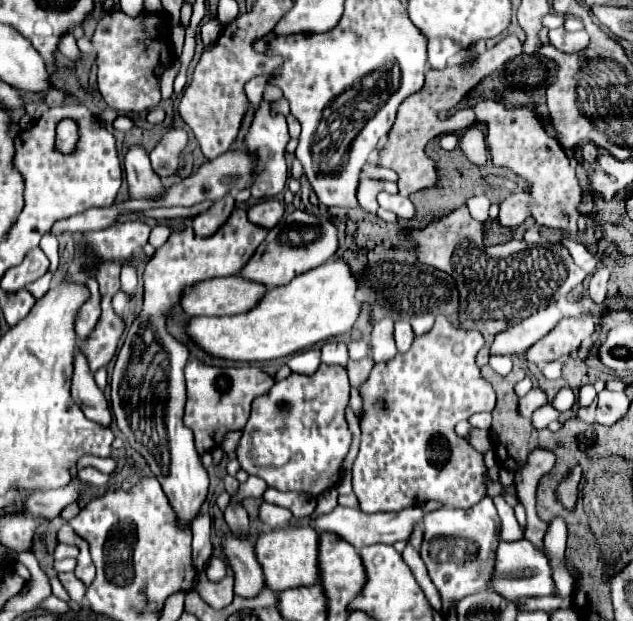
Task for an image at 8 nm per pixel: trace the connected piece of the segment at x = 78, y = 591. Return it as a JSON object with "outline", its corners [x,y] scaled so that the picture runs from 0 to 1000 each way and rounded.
{"outline":[[[93,923],[93,932],[96,932],[100,945],[106,948],[106,955],[112,958],[112,965],[115,965],[118,971],[128,971],[131,961],[134,961],[134,952],[137,952],[134,939],[125,936],[125,932],[118,929],[118,923]]]}

